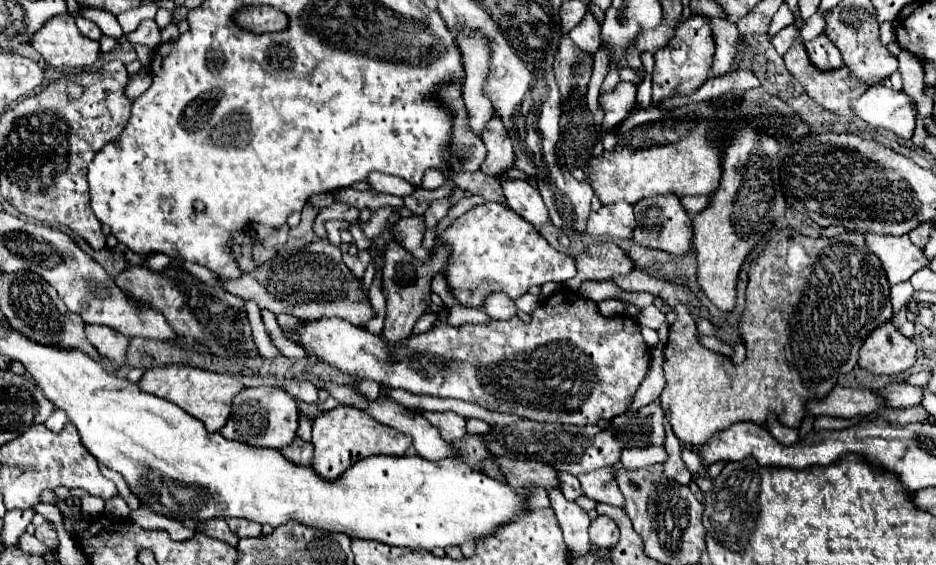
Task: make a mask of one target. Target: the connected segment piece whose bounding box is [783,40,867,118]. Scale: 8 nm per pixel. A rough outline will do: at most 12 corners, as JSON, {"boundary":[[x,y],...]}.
{"boundary":[[795,40],[787,70],[827,110],[853,118],[849,102],[867,90],[847,68],[819,70]]}

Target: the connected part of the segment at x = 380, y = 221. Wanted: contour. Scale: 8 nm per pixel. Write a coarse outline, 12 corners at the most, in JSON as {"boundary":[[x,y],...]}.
{"boundary":[[381,206],[371,214],[369,222],[359,222],[367,238],[383,232],[391,206]]}

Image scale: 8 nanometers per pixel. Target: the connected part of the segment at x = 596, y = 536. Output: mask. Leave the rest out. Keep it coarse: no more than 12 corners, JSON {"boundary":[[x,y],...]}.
{"boundary":[[607,516],[591,522],[593,546],[613,548],[619,542],[619,528]]}

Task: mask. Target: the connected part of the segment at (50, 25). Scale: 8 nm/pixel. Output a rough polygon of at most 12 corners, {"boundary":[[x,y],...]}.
{"boundary":[[71,14],[47,20],[31,44],[49,66],[99,58]]}

